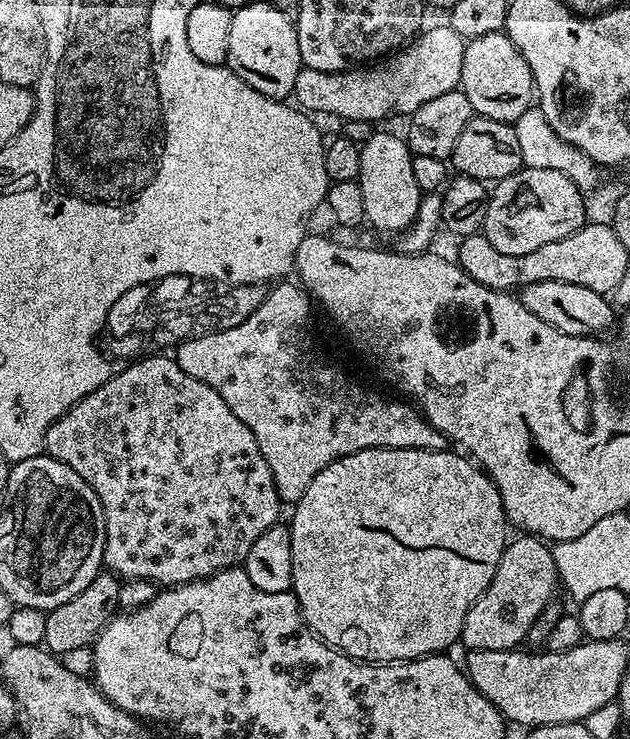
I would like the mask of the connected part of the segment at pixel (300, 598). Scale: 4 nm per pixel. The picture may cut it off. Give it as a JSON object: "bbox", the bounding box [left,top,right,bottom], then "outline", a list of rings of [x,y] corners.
{"bbox":[290,448,510,664],"outline":[[[371,448],[358,454],[350,454],[341,460],[330,462],[306,486],[302,498],[291,509],[290,554],[292,555],[292,586],[304,621],[320,639],[331,648],[339,648],[354,660],[367,660],[377,664],[390,664],[401,660],[417,660],[420,656],[434,656],[449,651],[452,643],[457,643],[462,634],[462,622],[474,602],[490,586],[494,570],[504,553],[504,545],[510,539],[510,525],[504,514],[502,498],[496,483],[489,478],[483,468],[477,466],[467,455],[455,456],[449,450],[432,452],[428,448]]]}

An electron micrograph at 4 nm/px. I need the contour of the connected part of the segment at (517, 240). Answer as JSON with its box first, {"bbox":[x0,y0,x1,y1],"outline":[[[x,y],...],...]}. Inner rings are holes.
{"bbox":[482,167,585,254],"outline":[[[523,167],[495,181],[486,206],[482,235],[502,254],[530,254],[530,250],[538,250],[546,242],[558,242],[558,238],[566,238],[584,227],[584,201],[585,194],[566,174]]]}

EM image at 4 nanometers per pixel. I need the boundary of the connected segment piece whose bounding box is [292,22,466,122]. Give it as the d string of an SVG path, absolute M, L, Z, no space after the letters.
M441 22L437 28L427 28L409 40L403 48L367 66L353 68L351 72L323 72L301 67L292 91L295 103L309 114L325 112L328 116L341 116L340 120L344 122L348 120L377 122L376 120L388 120L391 116L407 118L414 110L418 110L418 106L426 106L430 98L438 98L447 92L457 91L460 88L462 54L466 41L447 23Z

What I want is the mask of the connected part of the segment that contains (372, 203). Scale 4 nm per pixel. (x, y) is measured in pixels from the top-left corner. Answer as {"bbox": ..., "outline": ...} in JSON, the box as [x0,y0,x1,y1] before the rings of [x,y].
{"bbox":[358,131,422,233],"outline":[[[373,131],[367,141],[360,144],[360,175],[358,183],[366,205],[365,221],[380,232],[403,233],[412,224],[420,209],[422,193],[414,179],[412,152],[403,135]]]}

